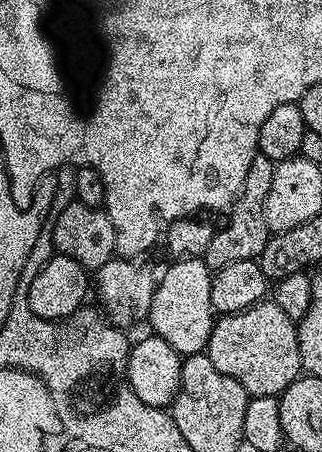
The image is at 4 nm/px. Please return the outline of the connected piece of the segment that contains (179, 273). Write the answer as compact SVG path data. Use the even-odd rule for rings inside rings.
M180 258L157 279L148 325L157 337L183 356L201 354L212 336L216 315L212 308L212 271L202 258Z

